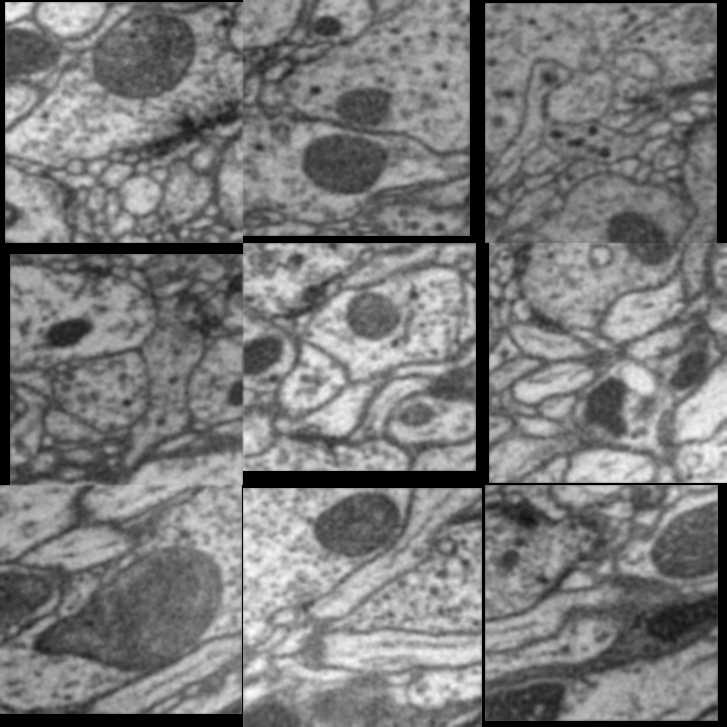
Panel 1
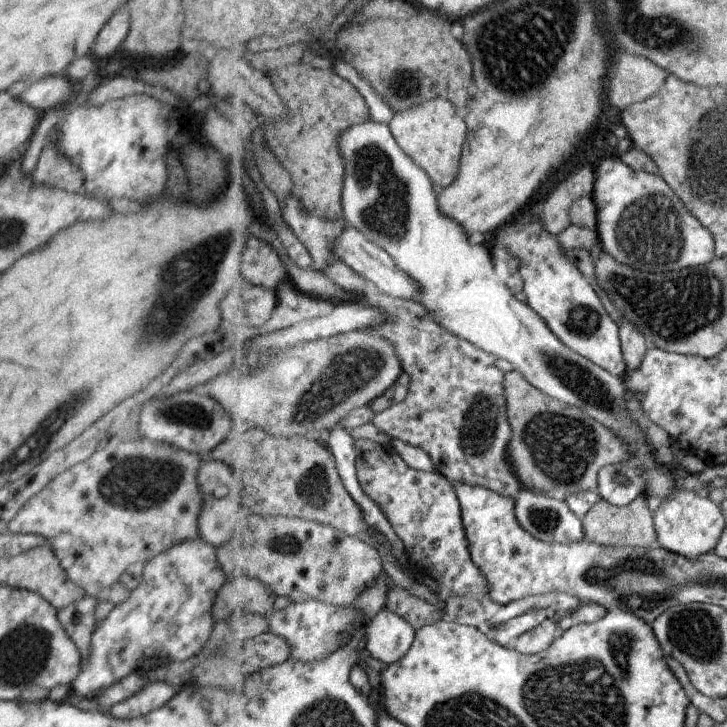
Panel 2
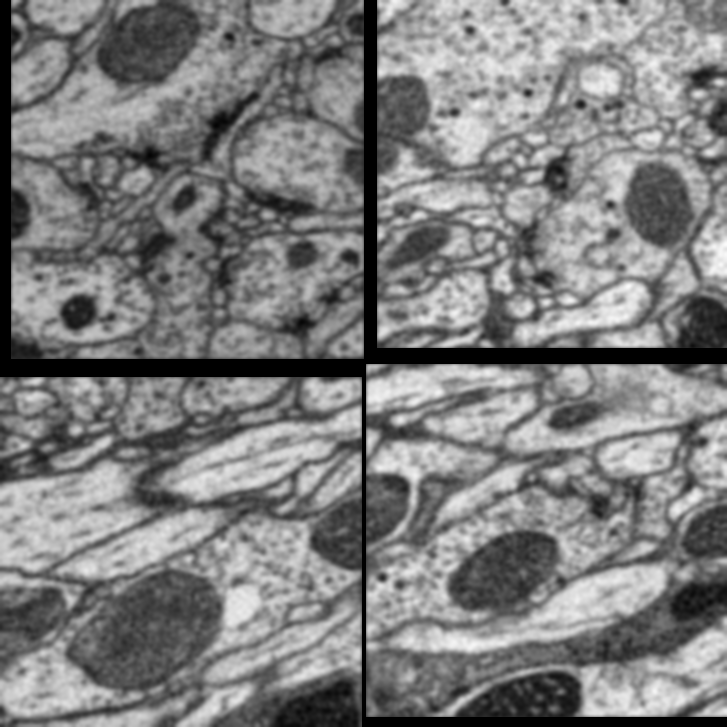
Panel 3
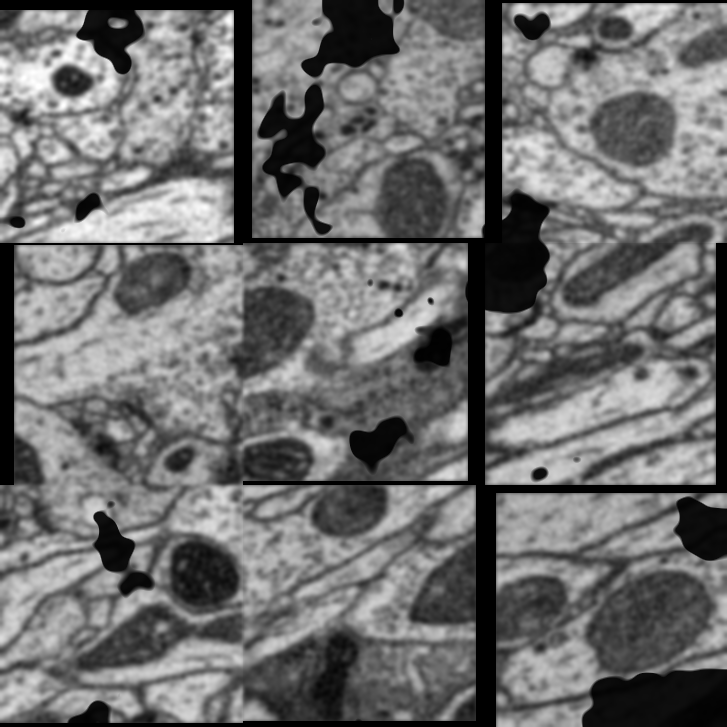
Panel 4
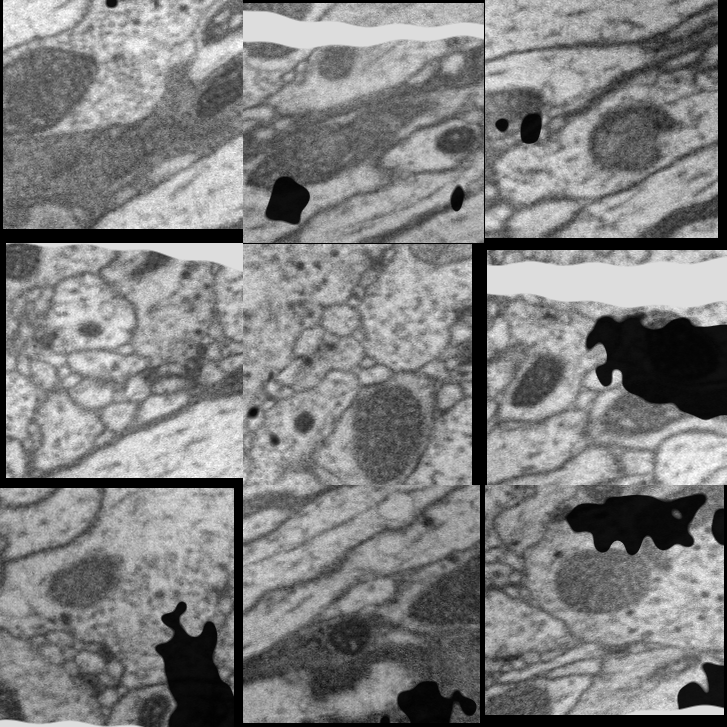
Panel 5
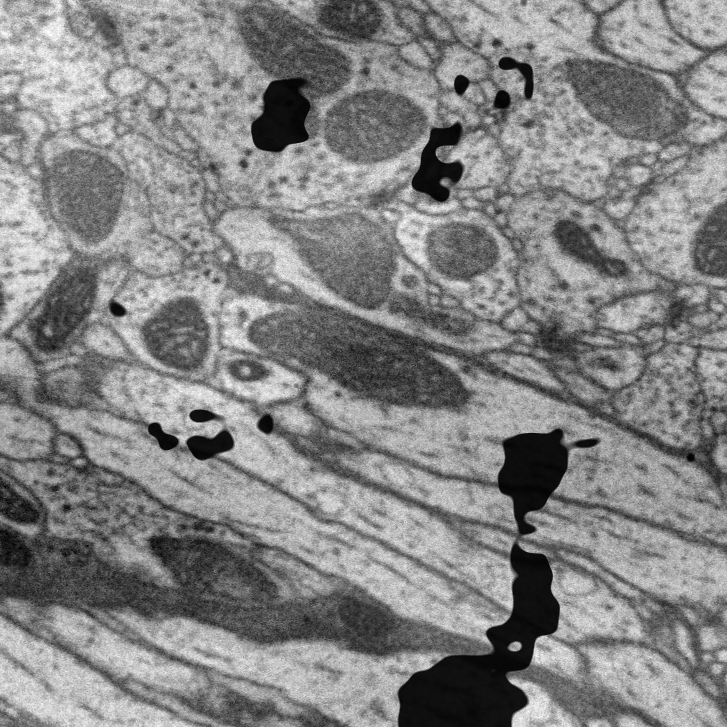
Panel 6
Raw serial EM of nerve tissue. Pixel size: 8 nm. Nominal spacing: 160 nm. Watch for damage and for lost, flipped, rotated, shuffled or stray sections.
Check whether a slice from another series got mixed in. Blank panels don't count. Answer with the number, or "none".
2

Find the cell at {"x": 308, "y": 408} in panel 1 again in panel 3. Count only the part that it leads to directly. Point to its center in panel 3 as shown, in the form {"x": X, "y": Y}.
{"x": 319, "y": 397}

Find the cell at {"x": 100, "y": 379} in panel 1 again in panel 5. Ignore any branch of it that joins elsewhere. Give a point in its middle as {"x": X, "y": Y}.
{"x": 106, "y": 366}

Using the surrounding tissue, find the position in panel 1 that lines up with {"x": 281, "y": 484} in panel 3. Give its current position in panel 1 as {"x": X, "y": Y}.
{"x": 274, "y": 456}

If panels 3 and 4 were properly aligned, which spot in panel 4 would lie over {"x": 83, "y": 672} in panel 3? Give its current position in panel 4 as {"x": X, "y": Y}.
{"x": 580, "y": 667}

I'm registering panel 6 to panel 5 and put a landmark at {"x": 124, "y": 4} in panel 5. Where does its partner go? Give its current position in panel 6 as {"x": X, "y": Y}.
{"x": 119, "y": 488}

